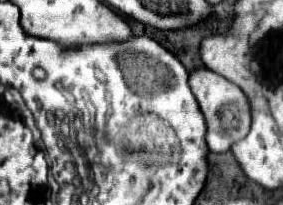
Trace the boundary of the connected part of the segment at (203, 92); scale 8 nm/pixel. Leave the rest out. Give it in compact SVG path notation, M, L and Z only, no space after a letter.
M192 69L188 77L190 89L200 105L200 111L206 119L206 145L212 153L226 153L230 145L238 139L242 139L248 133L250 127L250 107L246 95L240 91L238 85L230 83L222 75L216 75L210 69Z

